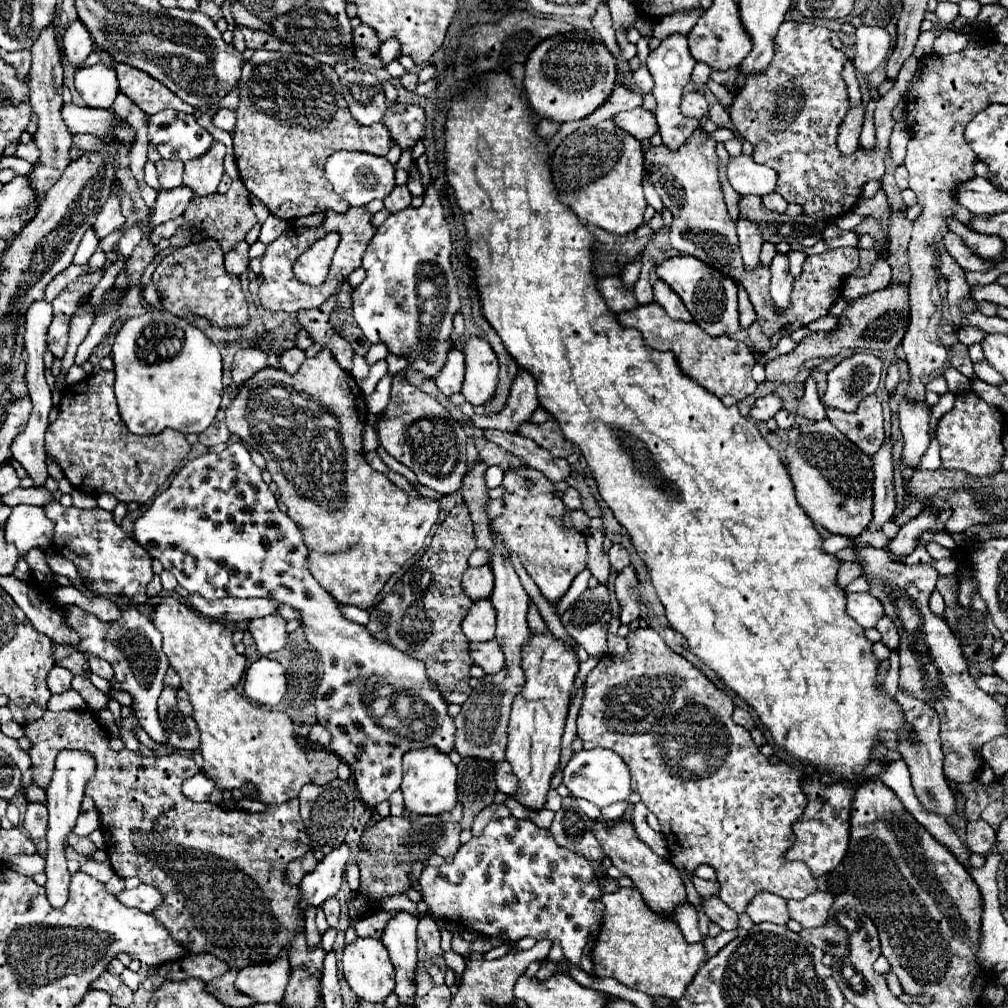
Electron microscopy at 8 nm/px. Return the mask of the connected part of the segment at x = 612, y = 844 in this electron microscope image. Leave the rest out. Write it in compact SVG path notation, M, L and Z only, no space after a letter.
M628 805L626 809L626 819L618 821L618 825L614 823L612 829L604 829L604 825L594 823L594 835L600 841L604 853L612 859L612 865L618 867L626 877L630 877L636 885L636 889L642 893L644 903L660 917L674 917L674 911L678 905L686 903L686 889L684 883L680 881L680 875L676 873L676 867L668 863L668 859L658 857L646 843L642 843L636 833L634 827L630 823L630 813L632 813L632 805Z

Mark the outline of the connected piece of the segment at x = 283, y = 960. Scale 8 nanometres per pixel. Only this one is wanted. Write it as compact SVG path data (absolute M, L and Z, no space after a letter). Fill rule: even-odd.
M288 949L276 957L276 961L262 965L248 965L238 971L236 987L256 999L258 1003L280 1003L290 979Z

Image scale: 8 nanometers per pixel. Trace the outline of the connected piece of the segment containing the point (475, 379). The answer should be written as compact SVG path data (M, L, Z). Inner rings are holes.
M470 339L464 347L466 355L466 377L462 385L462 395L472 405L486 405L496 391L498 383L498 361L492 353L488 341Z

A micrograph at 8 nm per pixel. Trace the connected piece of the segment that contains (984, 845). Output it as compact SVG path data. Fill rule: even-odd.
M984 819L968 821L968 825L966 825L966 847L972 853L986 855L992 849L994 841L996 841L996 833Z

